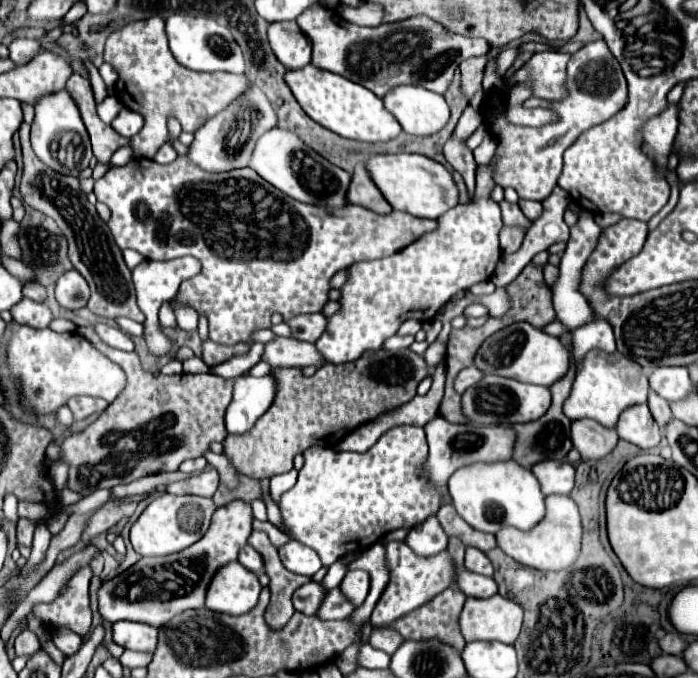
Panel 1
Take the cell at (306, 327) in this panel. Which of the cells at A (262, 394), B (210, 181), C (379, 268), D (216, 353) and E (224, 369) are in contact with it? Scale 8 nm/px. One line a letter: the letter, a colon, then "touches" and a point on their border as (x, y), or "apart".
A: apart
B: touches (303, 314)
C: touches (324, 330)
D: apart
E: apart

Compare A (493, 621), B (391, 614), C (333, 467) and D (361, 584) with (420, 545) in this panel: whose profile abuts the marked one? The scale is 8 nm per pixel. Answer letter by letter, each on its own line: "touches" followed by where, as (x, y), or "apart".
A: apart
B: touches (418, 553)
C: touches (422, 521)
D: apart

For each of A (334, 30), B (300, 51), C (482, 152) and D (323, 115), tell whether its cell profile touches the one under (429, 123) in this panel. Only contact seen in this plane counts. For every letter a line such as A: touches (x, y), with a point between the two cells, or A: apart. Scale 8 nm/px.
A: touches (414, 85)
B: apart
C: apart
D: touches (392, 114)

